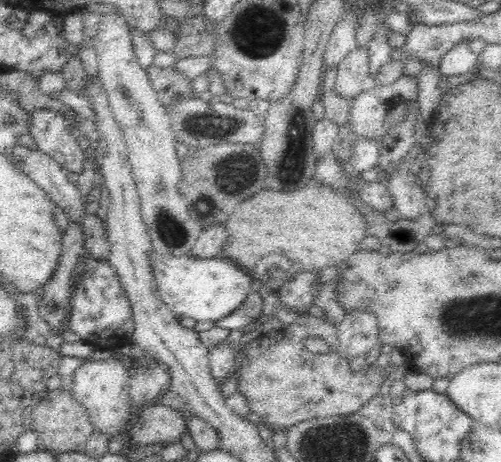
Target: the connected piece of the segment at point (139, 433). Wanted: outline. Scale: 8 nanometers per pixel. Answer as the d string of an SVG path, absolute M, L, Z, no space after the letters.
M158 402L147 403L130 428L127 444L179 444L186 428L186 422L178 411Z

